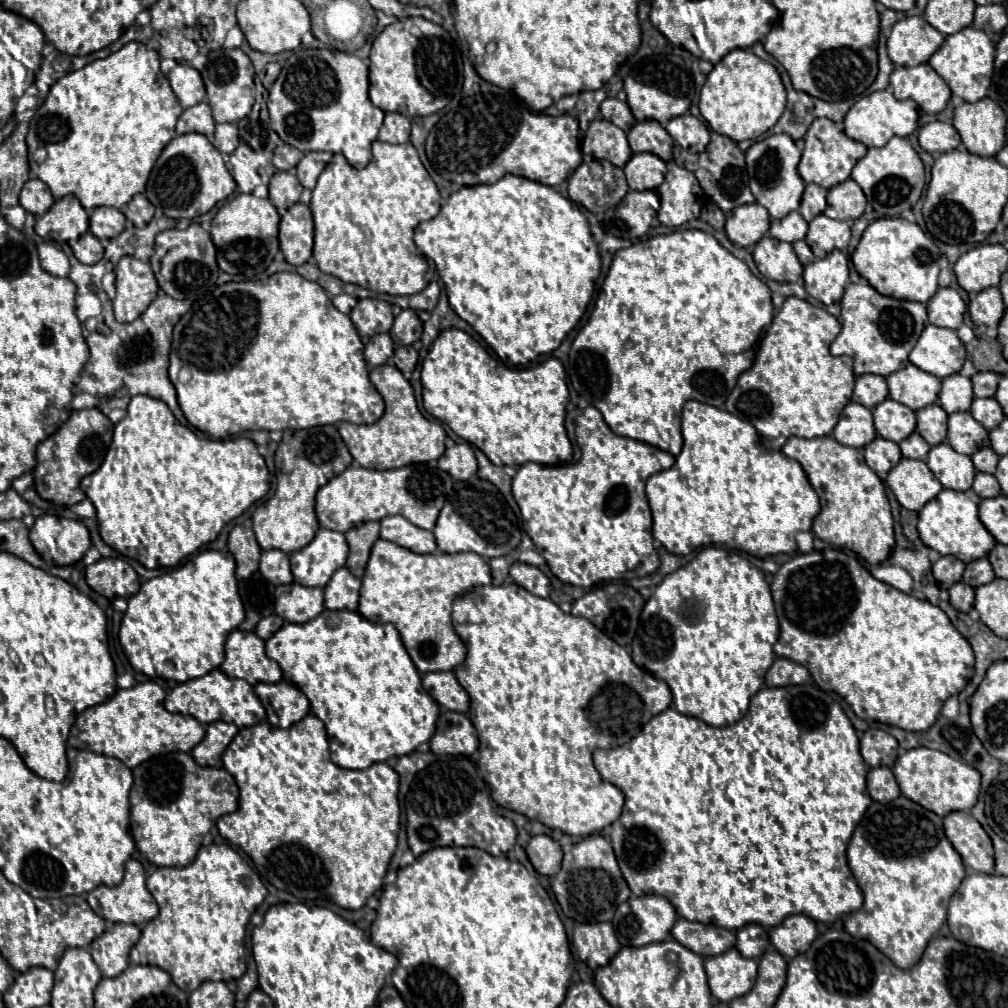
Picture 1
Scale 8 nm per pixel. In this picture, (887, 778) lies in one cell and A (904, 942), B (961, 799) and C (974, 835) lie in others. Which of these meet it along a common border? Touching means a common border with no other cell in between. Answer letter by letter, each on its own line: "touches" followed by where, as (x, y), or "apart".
A: touches (887, 802)
B: touches (896, 780)
C: apart

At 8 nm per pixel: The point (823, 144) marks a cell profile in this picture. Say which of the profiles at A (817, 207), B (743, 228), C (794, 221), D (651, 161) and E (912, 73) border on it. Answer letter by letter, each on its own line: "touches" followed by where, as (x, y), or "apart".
A: touches (817, 184)
B: apart
C: apart
D: apart
E: apart

